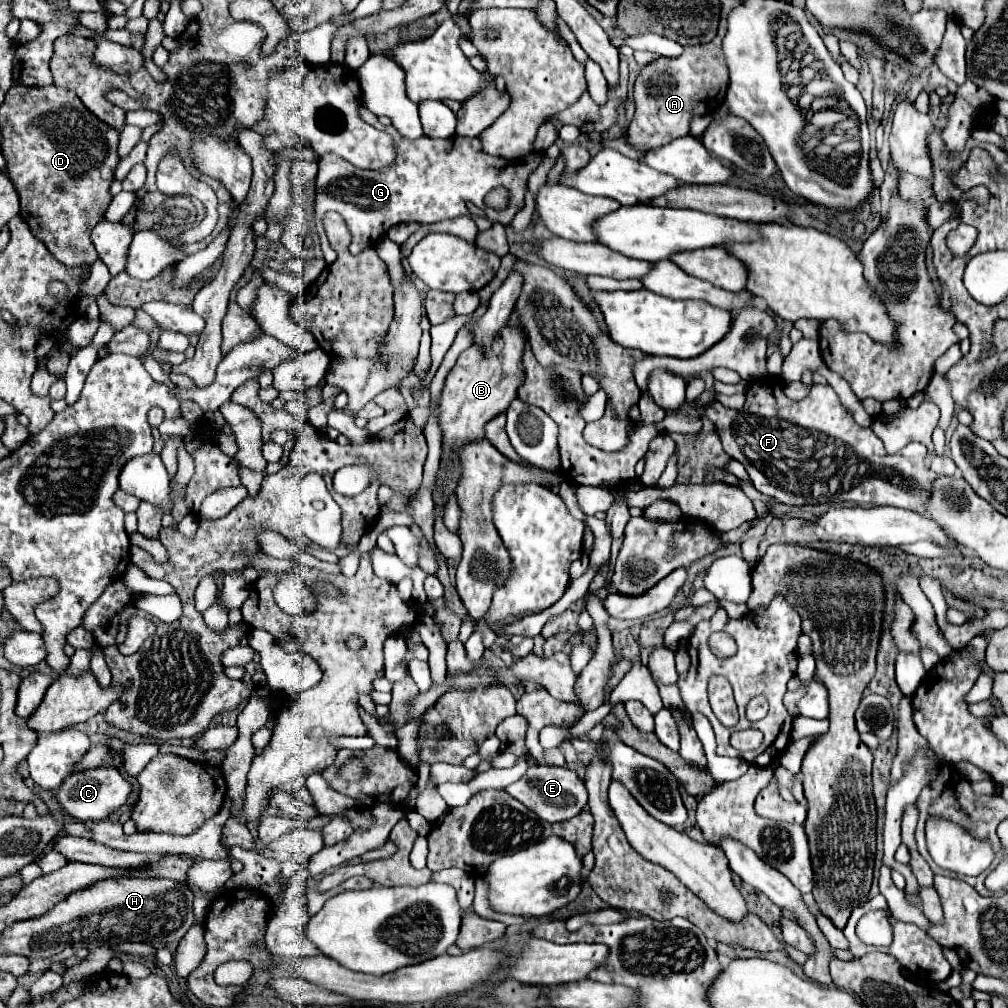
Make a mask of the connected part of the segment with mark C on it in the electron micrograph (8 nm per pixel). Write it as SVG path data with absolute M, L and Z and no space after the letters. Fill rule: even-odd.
M101 767L95 771L85 771L85 773L75 773L69 775L63 785L57 789L55 797L59 801L59 805L77 821L101 821L107 819L111 813L115 813L119 807L123 807L129 799L129 795L133 793L133 785L129 783L127 777L121 775L119 769L115 767Z

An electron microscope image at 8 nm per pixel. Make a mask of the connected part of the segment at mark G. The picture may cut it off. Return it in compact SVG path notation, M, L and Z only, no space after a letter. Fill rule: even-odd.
M393 127L395 145L399 145L399 159L389 169L367 171L351 165L349 161L325 153L319 157L319 173L317 173L317 197L315 197L315 223L319 227L317 235L321 241L323 257L327 263L335 261L335 251L325 245L325 231L321 219L327 211L337 211L351 235L353 241L349 245L351 255L359 255L365 247L375 245L393 225L419 221L419 223L439 223L445 219L453 219L459 215L469 215L467 201L475 203L479 209L487 209L487 217L471 215L479 231L491 227L491 223L507 225L515 217L517 209L523 207L523 197L527 191L527 177L541 163L541 153L529 153L521 163L505 161L503 157L489 157L477 139L471 137L449 137L449 139L431 139L419 137L409 141L399 135ZM505 187L509 191L509 203L505 209L493 209L485 203L489 191Z

